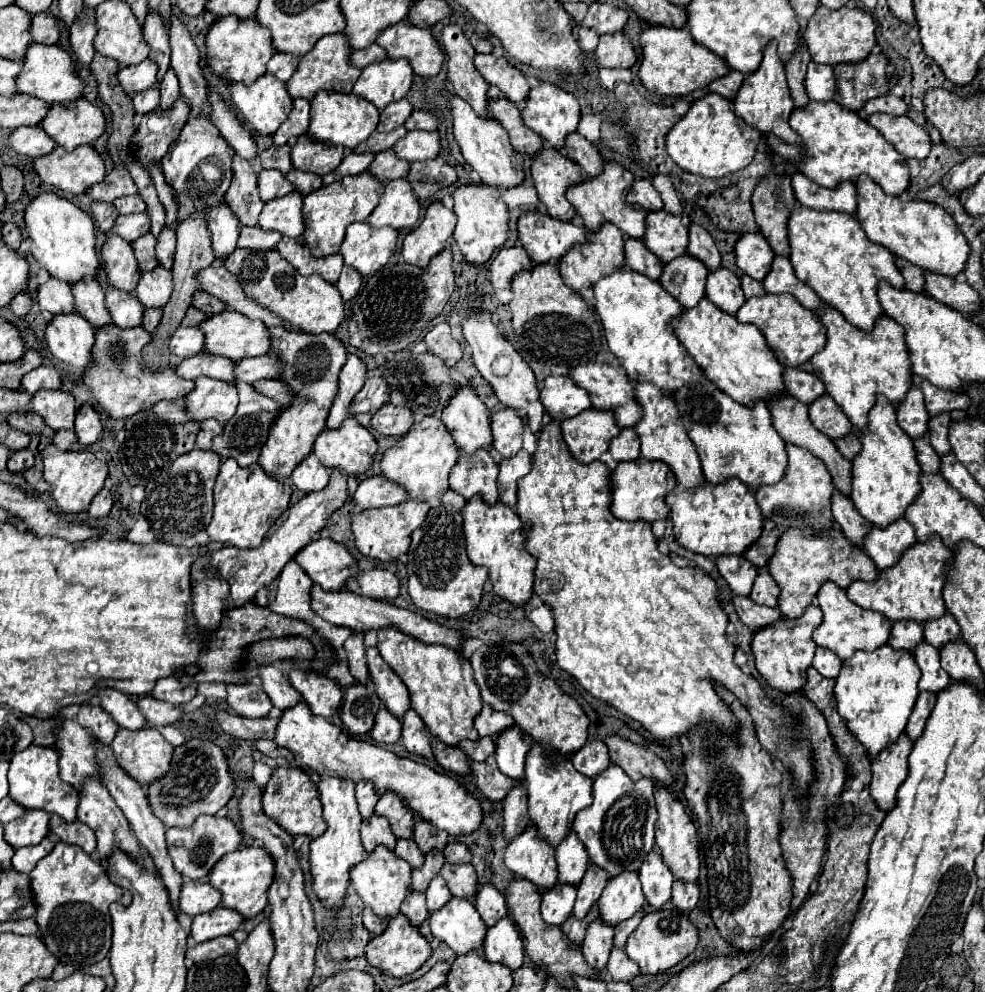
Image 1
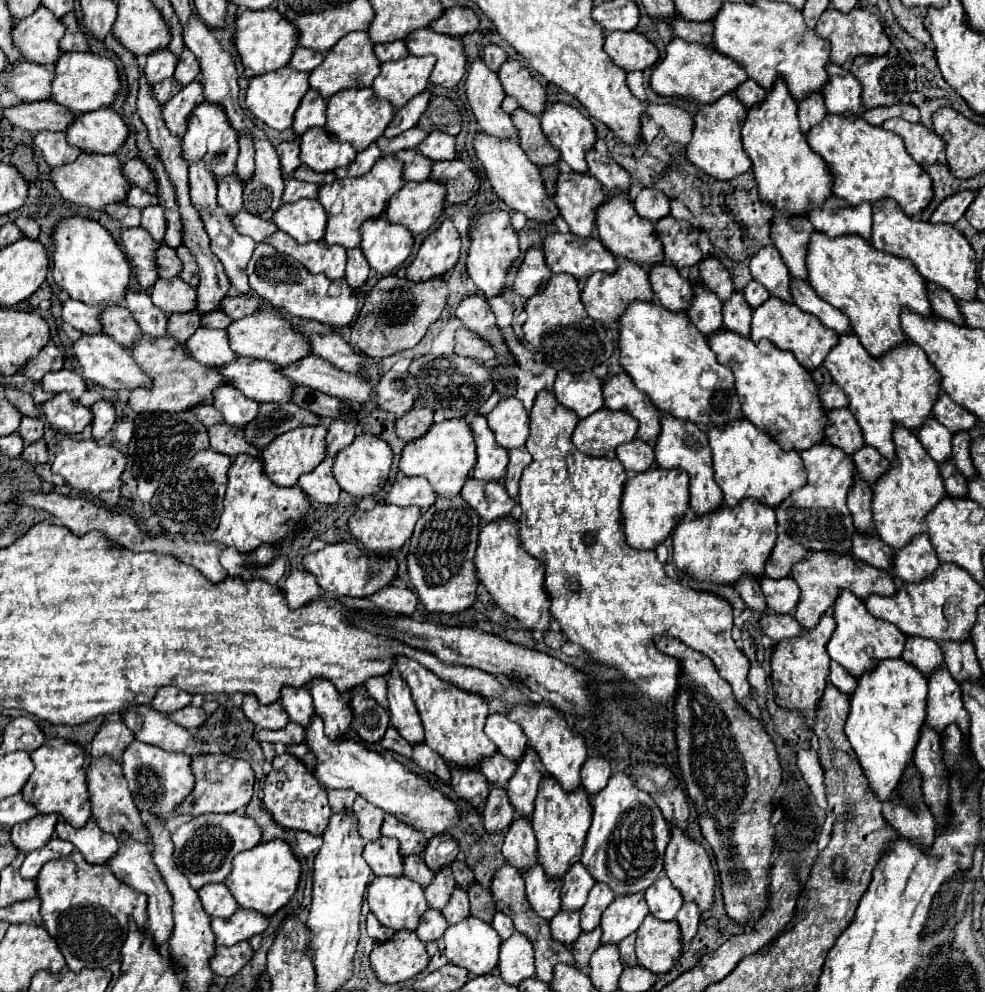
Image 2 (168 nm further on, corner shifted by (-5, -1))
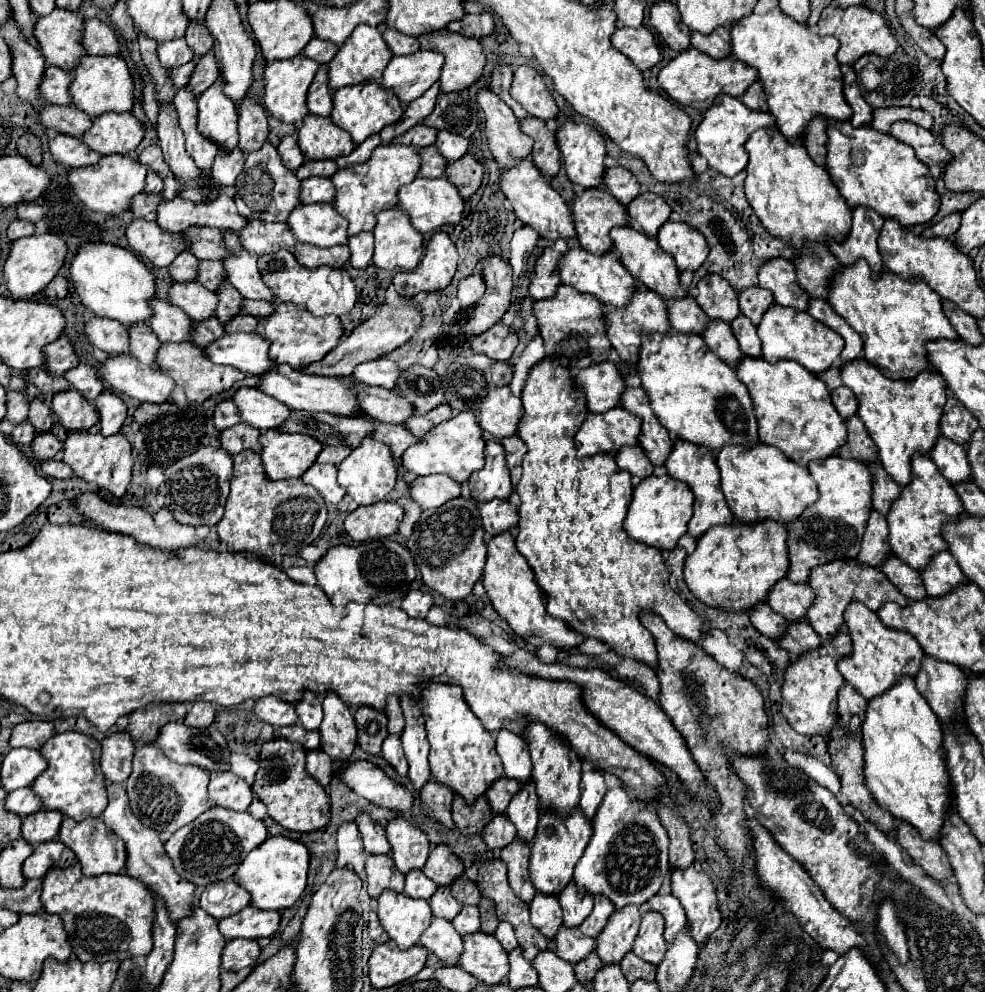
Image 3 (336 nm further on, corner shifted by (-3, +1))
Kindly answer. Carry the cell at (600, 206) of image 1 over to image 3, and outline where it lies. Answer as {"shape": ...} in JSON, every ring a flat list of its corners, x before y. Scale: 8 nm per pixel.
{"shape":[[616,226,610,230,610,238,614,242,614,248,620,254,620,262,624,264,624,268,646,288,652,288,654,292,658,292,662,298,674,298,674,296,684,296,684,292,688,292,686,288,680,286,678,282,678,268,674,264,674,258,664,252,656,240,652,240,648,234,638,232,632,226]]}

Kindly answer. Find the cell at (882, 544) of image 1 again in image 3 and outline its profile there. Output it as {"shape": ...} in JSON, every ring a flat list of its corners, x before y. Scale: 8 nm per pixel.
{"shape":[[946,550,936,552,928,566,920,570,920,576,928,596,944,596,944,592,950,592,950,588,966,582,966,576,962,574,956,558]]}

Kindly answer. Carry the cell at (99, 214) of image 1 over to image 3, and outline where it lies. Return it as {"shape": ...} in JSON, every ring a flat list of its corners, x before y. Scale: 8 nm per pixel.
{"shape":[[138,194,132,198,130,214,140,220,154,220,156,218,156,206,162,202,162,194]]}

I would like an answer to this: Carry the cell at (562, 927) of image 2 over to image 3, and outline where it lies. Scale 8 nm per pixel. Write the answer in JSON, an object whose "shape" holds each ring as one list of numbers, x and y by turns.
{"shape":[[560,926,560,930,554,936,554,948,556,948,556,954,560,958,576,964,590,950,596,948,596,940,584,936,578,928,564,928,564,926]]}

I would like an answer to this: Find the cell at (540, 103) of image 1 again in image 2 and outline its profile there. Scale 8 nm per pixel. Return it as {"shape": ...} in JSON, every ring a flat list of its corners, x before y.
{"shape":[[552,104,540,118,550,144,562,154,562,160,580,174,588,174,586,152,594,148,596,128,586,114,568,104]]}

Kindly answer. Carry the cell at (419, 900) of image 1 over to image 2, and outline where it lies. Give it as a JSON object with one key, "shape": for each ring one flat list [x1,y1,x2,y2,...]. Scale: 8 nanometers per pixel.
{"shape":[[428,908,426,914,422,916,422,922,420,922,416,934,418,934,418,938,420,938,422,942,432,942,432,940,440,940,440,938,444,936,444,932,446,932,448,926,450,926,450,924,448,924,446,918,442,916,442,912]]}

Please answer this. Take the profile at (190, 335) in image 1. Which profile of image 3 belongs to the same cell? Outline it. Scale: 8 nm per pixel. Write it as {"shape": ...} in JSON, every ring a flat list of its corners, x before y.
{"shape":[[224,334,204,348,204,354,214,364,234,366,248,374,264,374,274,360,268,356,268,340,254,334]]}

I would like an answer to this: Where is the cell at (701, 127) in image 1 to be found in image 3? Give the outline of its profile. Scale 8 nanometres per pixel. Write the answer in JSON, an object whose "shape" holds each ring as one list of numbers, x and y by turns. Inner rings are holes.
{"shape":[[758,80,740,96,740,100,734,96,720,94,718,100,704,112,702,122,694,130,698,154,708,160,708,166,712,170,716,170,724,176,736,176,748,164,748,152,744,150,744,142,748,140,748,136,758,128,774,124,774,116,766,114,766,112,768,112,768,104,766,104,762,84],[756,110,760,110,760,112,756,112]]}

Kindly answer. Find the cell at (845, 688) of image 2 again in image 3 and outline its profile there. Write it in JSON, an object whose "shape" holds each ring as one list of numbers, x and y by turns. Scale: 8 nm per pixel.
{"shape":[[842,684,840,692,838,692,838,712,840,712,840,724,844,728,848,728,848,720,852,714,858,714,860,718,864,718,864,710,866,710,866,700,864,696,860,696,860,692,856,692,856,688,852,688,850,684]]}

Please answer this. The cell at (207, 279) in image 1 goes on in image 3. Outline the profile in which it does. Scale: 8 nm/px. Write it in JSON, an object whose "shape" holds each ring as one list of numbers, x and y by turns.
{"shape":[[376,358,376,360,368,360,364,364,358,364,354,368,352,376,370,386,382,386,382,388,392,390,396,386,398,374,400,374,400,370,394,362,390,362,386,358]]}

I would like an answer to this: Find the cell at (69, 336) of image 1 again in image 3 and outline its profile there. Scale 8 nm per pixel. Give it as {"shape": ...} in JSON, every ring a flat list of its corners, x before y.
{"shape":[[108,354,104,362,98,364,98,374,104,380,106,386,110,386,116,394,136,398,140,402,152,402,152,404,162,404,170,400,170,392,174,388,174,380,162,374,156,366,146,366,140,364,132,354]]}

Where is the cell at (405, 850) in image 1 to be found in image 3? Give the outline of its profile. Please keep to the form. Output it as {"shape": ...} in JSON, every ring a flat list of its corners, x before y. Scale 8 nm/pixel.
{"shape":[[412,870,406,876,406,888,404,888,404,892,408,896,412,896,412,898,430,900,430,896,436,892,436,888,438,886,432,880,428,880,422,870]]}

